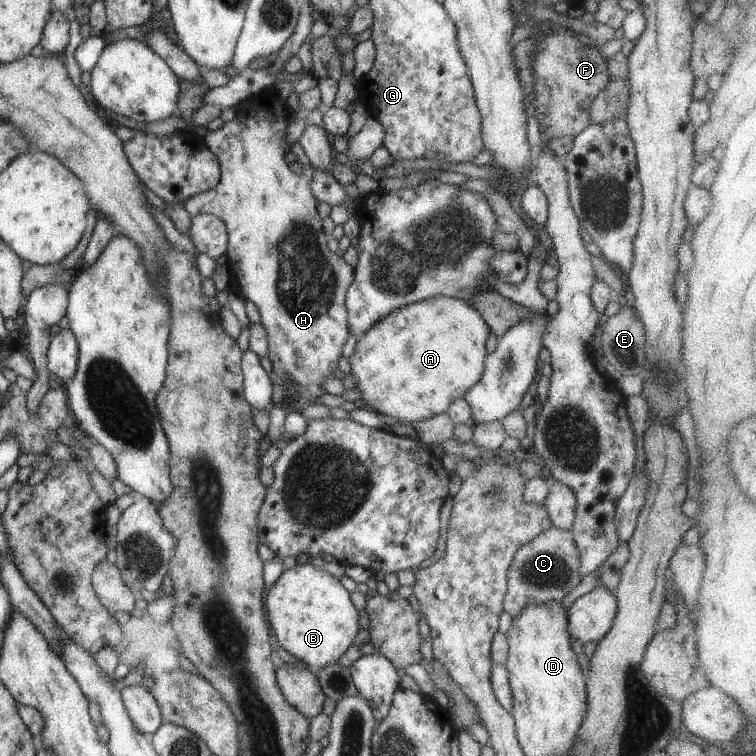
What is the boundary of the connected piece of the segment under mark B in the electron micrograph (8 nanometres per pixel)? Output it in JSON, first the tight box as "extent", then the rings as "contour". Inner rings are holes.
{"extent":[264,562,361,669],"contour":[[[318,562],[296,564],[293,568],[282,571],[278,580],[276,580],[276,582],[274,582],[274,584],[266,590],[264,601],[267,621],[269,622],[269,626],[271,626],[272,630],[274,630],[276,638],[278,638],[278,642],[284,650],[287,650],[291,655],[296,656],[298,660],[301,660],[312,669],[319,669],[326,665],[338,663],[340,657],[346,652],[346,650],[348,650],[348,648],[350,648],[350,646],[352,646],[352,644],[354,644],[354,638],[361,629],[360,622],[358,621],[360,618],[360,611],[356,609],[356,606],[354,606],[350,598],[352,598],[350,592],[348,592],[348,590],[342,585],[340,579],[335,578],[330,575],[330,573],[322,569]]]}

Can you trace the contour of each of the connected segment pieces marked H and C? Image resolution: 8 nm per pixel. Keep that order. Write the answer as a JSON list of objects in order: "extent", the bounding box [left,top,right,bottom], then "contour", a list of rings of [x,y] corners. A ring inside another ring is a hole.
[{"extent":[183,87,355,410],"contour":[[[270,87],[246,100],[245,104],[240,104],[240,108],[236,108],[235,117],[225,122],[224,126],[208,131],[204,135],[204,142],[219,160],[220,182],[210,190],[187,198],[183,206],[191,217],[212,213],[226,224],[228,262],[236,264],[230,266],[230,284],[236,286],[234,290],[245,301],[254,302],[261,316],[261,324],[268,334],[268,358],[273,364],[269,373],[274,387],[272,402],[284,406],[300,406],[302,410],[327,393],[322,384],[330,376],[335,376],[334,370],[338,369],[342,346],[349,335],[346,292],[354,280],[355,272],[354,267],[346,263],[343,257],[328,248],[329,236],[322,229],[323,219],[316,210],[319,203],[312,196],[310,188],[315,168],[304,156],[299,142],[286,148],[286,132],[292,113],[292,109]],[[288,152],[296,155],[296,160],[302,163],[302,174],[290,168],[286,160]],[[290,382],[298,386],[292,398],[286,394],[286,386]]]},{"extent":[504,527,583,618],"contour":[[[551,527],[524,543],[512,559],[508,568],[508,590],[504,595],[505,616],[516,618],[522,607],[546,604],[550,600],[561,602],[583,579],[580,576],[580,552],[571,530]]]}]

